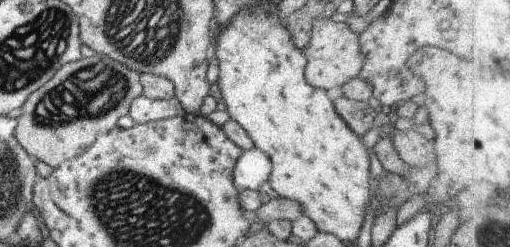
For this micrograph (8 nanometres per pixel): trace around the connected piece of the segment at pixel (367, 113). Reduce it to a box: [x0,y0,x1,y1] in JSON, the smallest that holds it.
[333,96,375,134]

